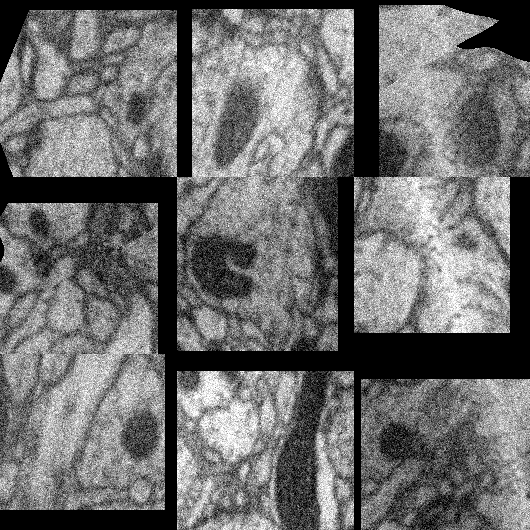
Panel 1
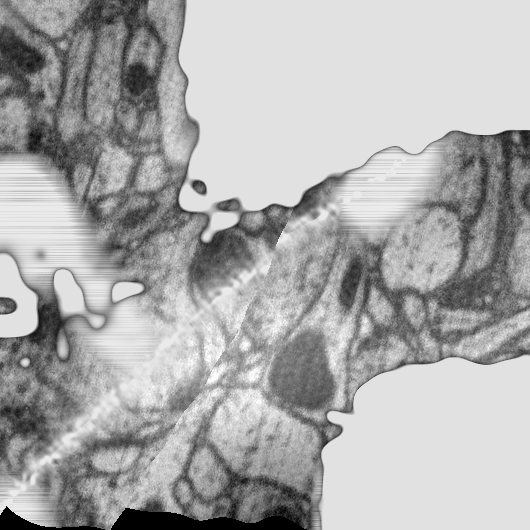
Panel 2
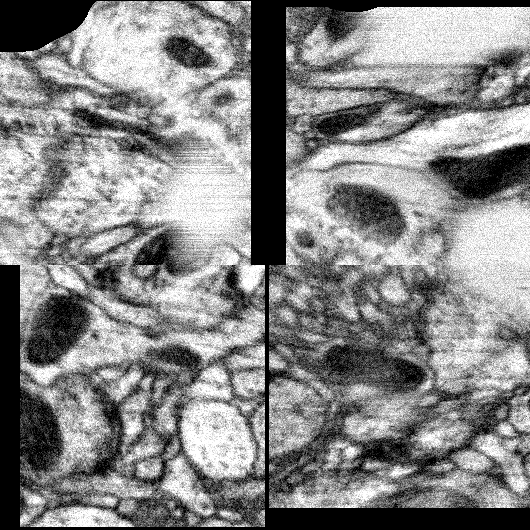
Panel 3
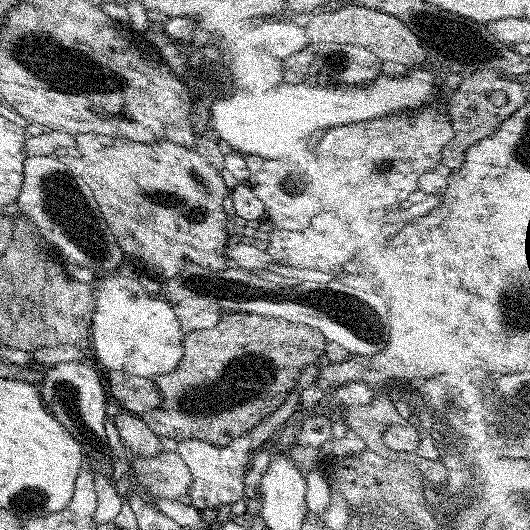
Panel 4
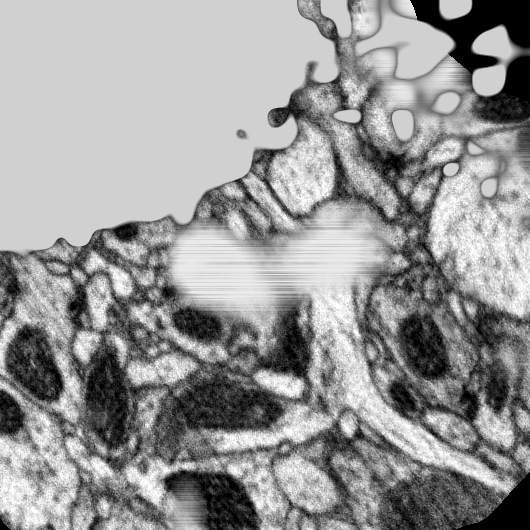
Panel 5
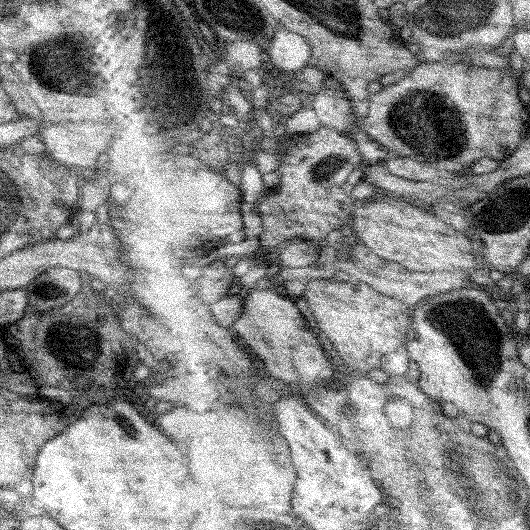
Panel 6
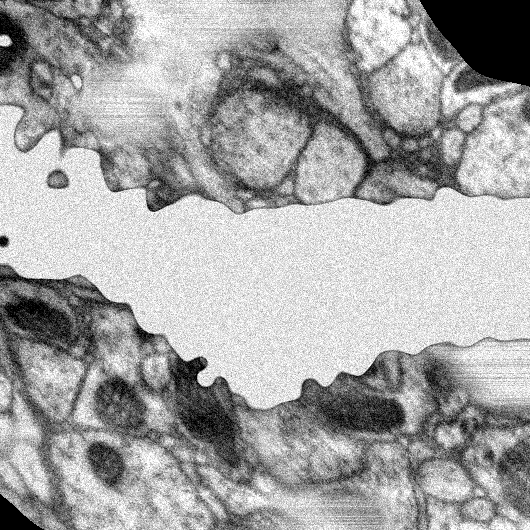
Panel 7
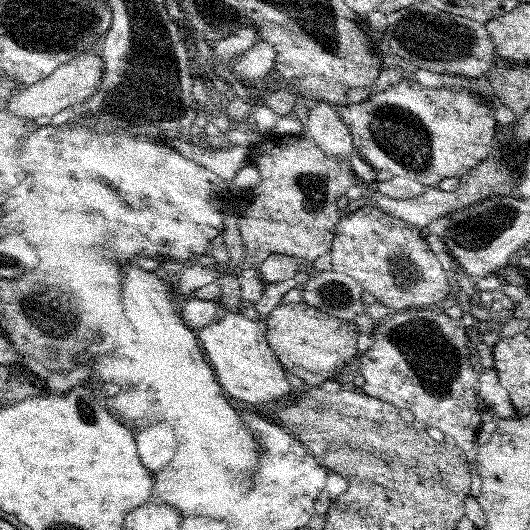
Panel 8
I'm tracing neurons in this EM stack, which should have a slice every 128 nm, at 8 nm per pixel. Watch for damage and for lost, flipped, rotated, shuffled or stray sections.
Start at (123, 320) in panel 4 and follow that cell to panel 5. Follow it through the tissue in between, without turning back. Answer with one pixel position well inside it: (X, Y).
(304, 172)

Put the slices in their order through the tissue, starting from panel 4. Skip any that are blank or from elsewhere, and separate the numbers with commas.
4, 1, 2, 3, 7, 5, 6, 8

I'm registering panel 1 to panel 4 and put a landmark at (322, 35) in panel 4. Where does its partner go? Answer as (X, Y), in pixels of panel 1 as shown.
(42, 347)

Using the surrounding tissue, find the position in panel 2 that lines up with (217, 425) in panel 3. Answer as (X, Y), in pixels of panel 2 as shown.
(421, 236)

